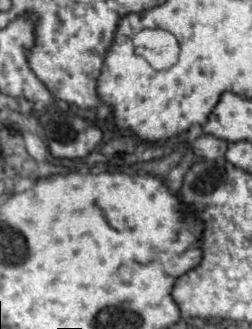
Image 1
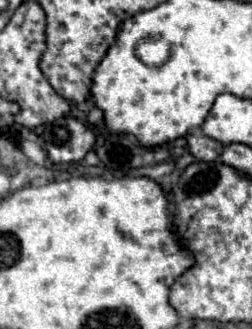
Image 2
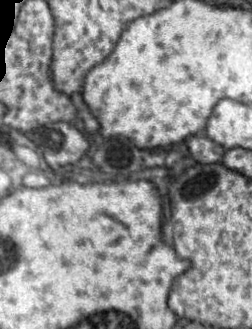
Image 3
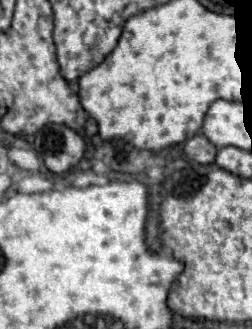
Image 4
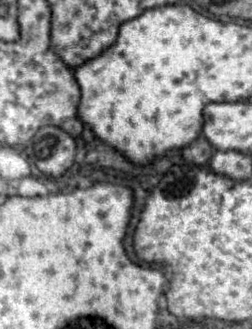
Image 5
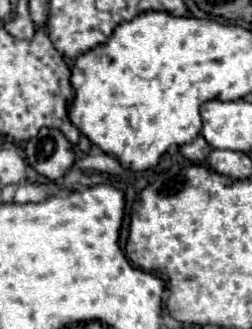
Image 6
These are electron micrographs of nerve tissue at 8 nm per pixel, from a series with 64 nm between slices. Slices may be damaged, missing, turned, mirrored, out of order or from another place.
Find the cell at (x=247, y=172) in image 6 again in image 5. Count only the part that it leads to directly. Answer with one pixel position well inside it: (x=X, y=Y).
(x=237, y=166)

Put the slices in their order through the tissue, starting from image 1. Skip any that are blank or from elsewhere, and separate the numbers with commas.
1, 2, 3, 4, 5, 6

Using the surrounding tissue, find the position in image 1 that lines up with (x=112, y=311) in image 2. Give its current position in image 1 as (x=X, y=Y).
(x=112, y=311)

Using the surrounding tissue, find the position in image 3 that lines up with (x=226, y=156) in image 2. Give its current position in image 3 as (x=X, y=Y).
(x=230, y=158)

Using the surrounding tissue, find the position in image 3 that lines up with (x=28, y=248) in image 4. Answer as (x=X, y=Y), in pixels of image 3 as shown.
(x=30, y=247)

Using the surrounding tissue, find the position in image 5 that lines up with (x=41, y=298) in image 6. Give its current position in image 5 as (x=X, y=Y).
(x=42, y=300)

